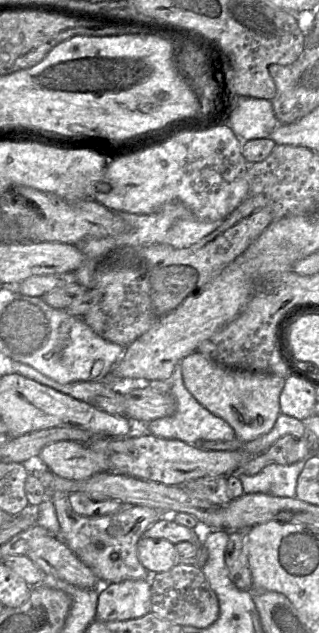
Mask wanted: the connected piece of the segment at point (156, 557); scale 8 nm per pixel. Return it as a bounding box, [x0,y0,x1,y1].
[137,537,177,575]

